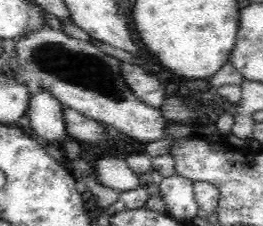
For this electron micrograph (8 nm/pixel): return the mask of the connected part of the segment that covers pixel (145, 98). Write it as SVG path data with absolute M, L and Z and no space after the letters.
M118 61L121 65L122 78L134 95L153 108L160 108L166 97L163 78L156 74L147 73L139 66L132 65L123 61Z

